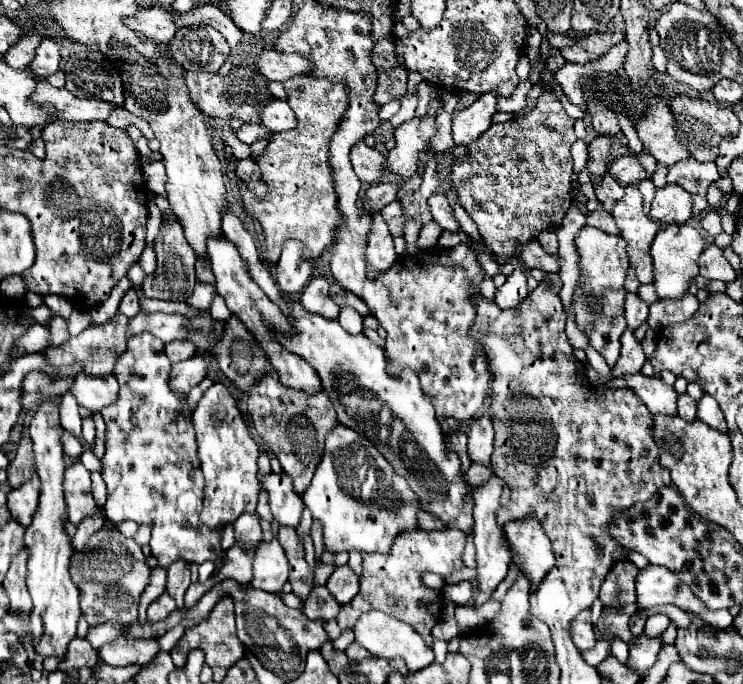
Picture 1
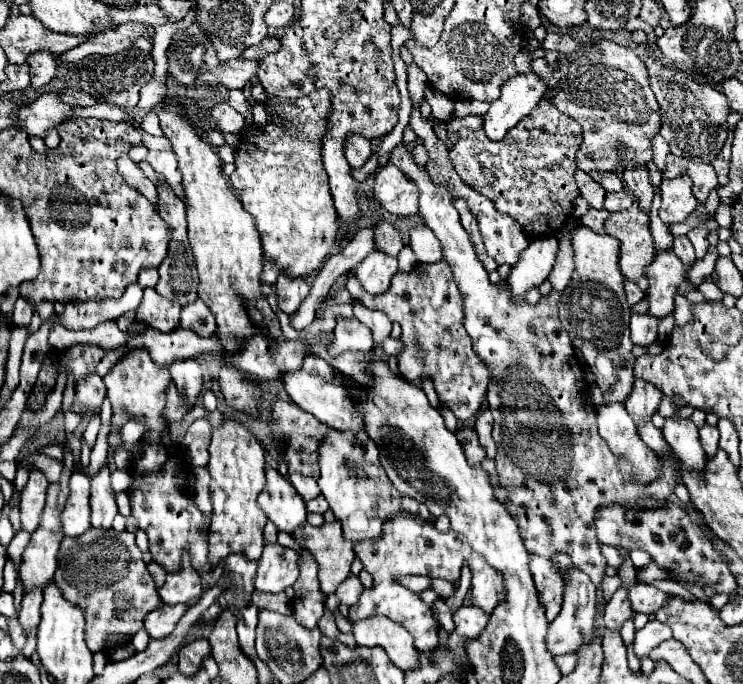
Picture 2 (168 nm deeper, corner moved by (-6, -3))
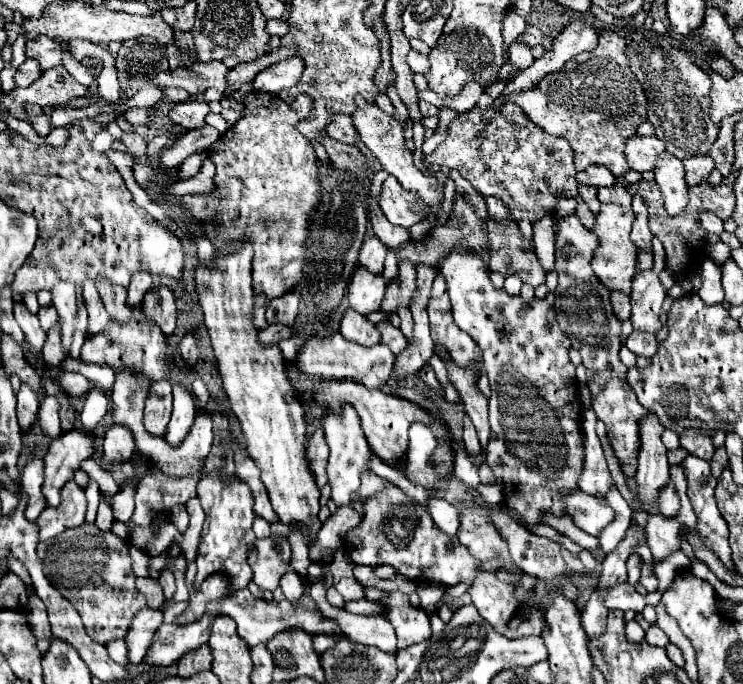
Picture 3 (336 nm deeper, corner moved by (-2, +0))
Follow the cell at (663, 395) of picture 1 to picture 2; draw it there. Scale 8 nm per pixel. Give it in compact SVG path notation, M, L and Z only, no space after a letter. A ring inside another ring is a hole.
M667 417L663 437L671 445L683 467L695 471L705 469L705 451L699 443L697 427L689 417Z

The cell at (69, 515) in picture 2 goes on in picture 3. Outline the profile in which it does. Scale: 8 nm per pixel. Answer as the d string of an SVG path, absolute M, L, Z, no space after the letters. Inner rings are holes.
M71 480L61 490L61 504L57 508L45 508L39 518L39 540L49 540L65 532L67 528L79 528L85 520L87 498L85 492Z

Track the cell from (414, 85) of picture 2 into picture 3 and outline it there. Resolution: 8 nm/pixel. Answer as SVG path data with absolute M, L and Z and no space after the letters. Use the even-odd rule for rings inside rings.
M411 50L409 56L407 56L407 60L409 60L409 66L411 66L411 72L425 74L429 70L429 58L425 54L421 54L421 52Z

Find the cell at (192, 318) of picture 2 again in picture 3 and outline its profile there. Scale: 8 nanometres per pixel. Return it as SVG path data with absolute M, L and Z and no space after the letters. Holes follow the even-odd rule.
M191 332L187 336L183 336L183 340L179 342L179 354L181 358L193 368L197 364L197 358L199 358L199 346L197 346L199 338L193 336Z

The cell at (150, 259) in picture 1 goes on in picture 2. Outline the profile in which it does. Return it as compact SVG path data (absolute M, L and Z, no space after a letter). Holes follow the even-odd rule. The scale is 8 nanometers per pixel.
M143 269L143 271L139 273L139 281L137 281L137 283L139 283L141 287L155 287L157 281L159 281L157 269Z

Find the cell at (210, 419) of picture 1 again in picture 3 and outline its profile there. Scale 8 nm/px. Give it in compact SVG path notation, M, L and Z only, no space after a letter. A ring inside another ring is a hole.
M219 472L203 474L203 478L197 484L197 496L201 500L201 506L207 514L201 542L197 546L197 574L193 580L193 586L201 586L201 582L211 574L223 574L229 578L229 590L241 590L245 588L251 578L251 566L247 562L247 542L255 540L253 534L253 496L247 484L243 484L237 478L221 478Z

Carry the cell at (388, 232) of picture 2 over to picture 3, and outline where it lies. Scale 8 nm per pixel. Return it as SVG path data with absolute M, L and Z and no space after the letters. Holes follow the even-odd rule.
M367 238L359 254L359 266L367 268L371 274L381 274L385 256L387 256L387 248L377 238Z

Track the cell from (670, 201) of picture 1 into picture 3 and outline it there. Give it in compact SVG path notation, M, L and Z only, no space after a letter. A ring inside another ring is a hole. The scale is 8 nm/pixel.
M663 152L657 156L655 162L655 182L661 188L661 194L665 198L665 210L669 214L679 214L687 206L687 182L685 182L685 170L681 160L671 156L669 152Z

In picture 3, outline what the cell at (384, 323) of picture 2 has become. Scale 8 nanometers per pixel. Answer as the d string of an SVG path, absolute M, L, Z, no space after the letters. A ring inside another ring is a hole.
M381 322L381 324L377 324L377 328L379 328L379 332L381 332L381 342L387 344L395 354L399 354L399 352L405 350L407 338L403 336L403 332L401 332L399 328L391 326L389 322Z

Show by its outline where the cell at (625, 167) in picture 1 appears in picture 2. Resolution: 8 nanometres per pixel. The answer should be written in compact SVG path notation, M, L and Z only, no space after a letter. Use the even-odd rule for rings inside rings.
M591 171L589 175L607 191L621 191L623 189L623 179L615 171Z

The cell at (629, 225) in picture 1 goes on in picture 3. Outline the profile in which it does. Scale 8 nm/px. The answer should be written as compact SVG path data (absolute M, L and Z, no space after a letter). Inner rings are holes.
M603 204L591 232L599 238L599 246L593 250L593 260L591 268L597 276L597 280L607 288L615 292L631 292L631 278L635 276L635 266L637 266L637 248L629 240L631 236L631 224L635 216L631 210L617 206L617 204Z

